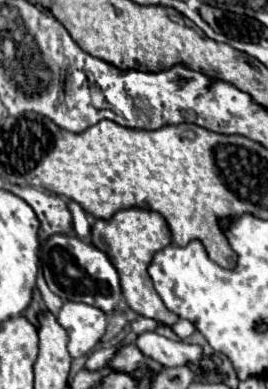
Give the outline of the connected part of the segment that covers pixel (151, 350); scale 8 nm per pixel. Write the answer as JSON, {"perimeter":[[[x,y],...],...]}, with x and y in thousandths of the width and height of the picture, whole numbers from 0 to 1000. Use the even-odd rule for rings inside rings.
{"perimeter":[[[571,851],[519,861],[504,887],[541,918],[593,928],[608,943],[683,943],[683,938],[750,943],[757,928],[757,897],[743,887],[713,887],[690,877],[631,877]]]}

